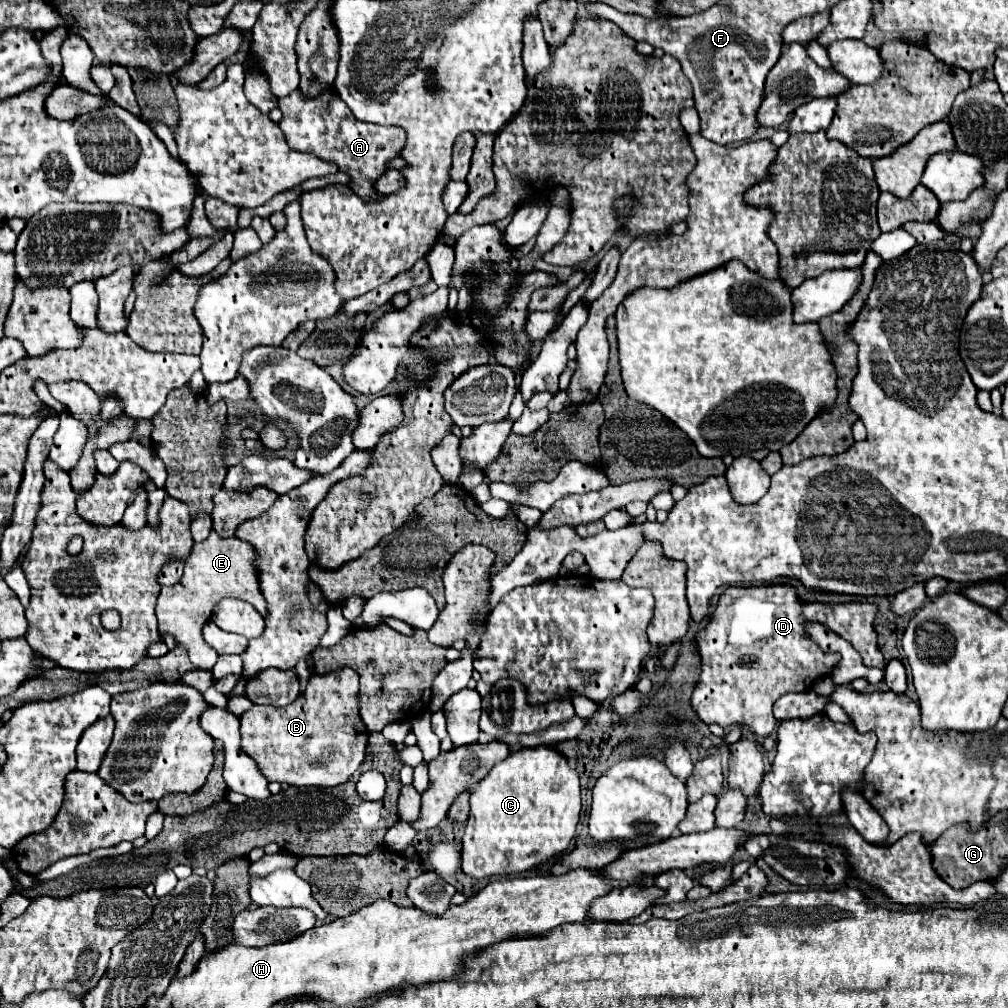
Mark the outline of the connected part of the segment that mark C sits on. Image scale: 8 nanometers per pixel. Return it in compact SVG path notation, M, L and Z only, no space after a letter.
M549 746L511 752L509 758L499 762L471 792L471 814L463 834L461 870L481 880L537 868L569 848L579 812L579 776L559 752Z

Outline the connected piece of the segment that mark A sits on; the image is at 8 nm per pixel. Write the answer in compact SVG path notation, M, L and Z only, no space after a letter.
M329 88L317 98L303 102L303 92L295 90L291 96L279 100L279 108L283 112L283 118L279 122L279 128L283 130L285 142L299 152L315 154L327 162L335 162L341 172L347 172L351 176L351 188L361 198L381 198L373 190L373 182L383 176L387 170L387 162L395 156L399 156L399 150L403 148L405 134L399 128L387 128L387 126L375 126L367 122L359 122L353 118L351 110L347 110L345 102L337 98L335 90Z

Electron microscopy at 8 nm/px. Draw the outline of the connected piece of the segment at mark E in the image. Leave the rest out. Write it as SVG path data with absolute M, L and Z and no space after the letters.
M211 530L207 540L191 546L183 578L175 586L161 588L161 594L155 606L159 632L161 634L167 632L177 640L177 644L187 646L191 662L203 670L211 670L217 662L217 652L203 640L201 630L209 620L213 606L219 600L233 596L255 606L259 614L263 614L265 610L265 602L263 602L263 596L259 594L259 586L255 586L251 558L255 558L251 554L251 546L247 546L245 542L239 542L237 538L223 538L215 530Z

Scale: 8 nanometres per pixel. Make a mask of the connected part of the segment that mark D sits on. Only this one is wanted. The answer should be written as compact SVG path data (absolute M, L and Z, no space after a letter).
M753 586L753 588L727 588L727 592L719 598L717 610L713 620L707 624L707 628L699 634L699 650L703 656L703 672L695 686L695 692L691 696L691 708L697 714L697 718L705 724L719 724L723 728L739 724L749 726L755 730L759 738L767 738L775 726L777 720L771 712L777 698L789 692L805 692L813 686L815 678L821 674L829 674L839 662L837 654L823 652L805 632L805 624L809 622L821 622L847 642L861 654L863 664L869 668L885 668L885 658L877 646L877 634L873 630L873 618L877 614L877 606L873 604L803 604L797 600L795 588L791 586Z

